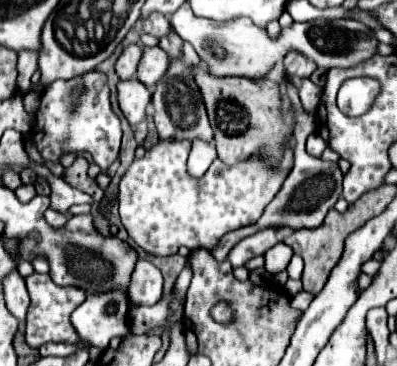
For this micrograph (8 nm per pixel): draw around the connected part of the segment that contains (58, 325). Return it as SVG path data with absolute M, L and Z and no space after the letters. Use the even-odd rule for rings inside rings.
M37 274L25 278L31 306L27 310L27 330L25 338L31 348L39 348L45 342L65 342L65 344L77 344L79 336L71 324L71 312L85 300L85 292L77 286L57 286L49 274Z

